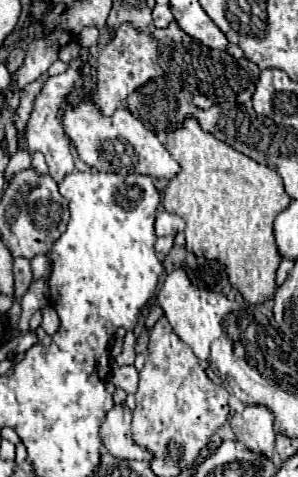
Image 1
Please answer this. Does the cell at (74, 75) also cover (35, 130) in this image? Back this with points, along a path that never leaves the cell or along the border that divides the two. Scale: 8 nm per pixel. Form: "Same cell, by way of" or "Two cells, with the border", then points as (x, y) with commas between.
Same cell, by way of (60, 91), (40, 111)

